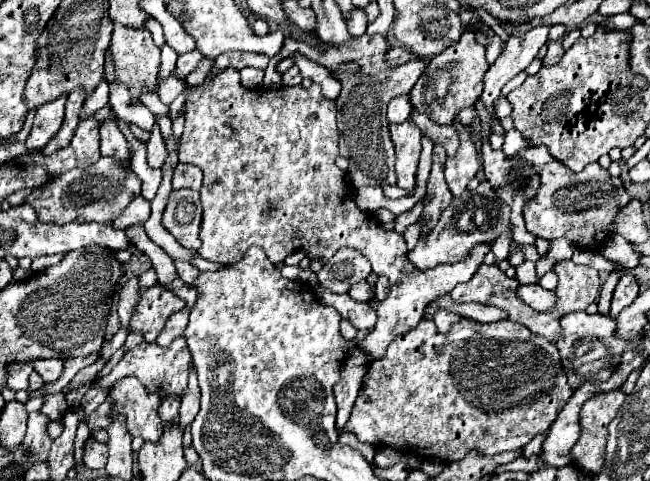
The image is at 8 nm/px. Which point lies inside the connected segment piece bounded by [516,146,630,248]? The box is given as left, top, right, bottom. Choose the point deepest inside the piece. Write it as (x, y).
(580, 207)

